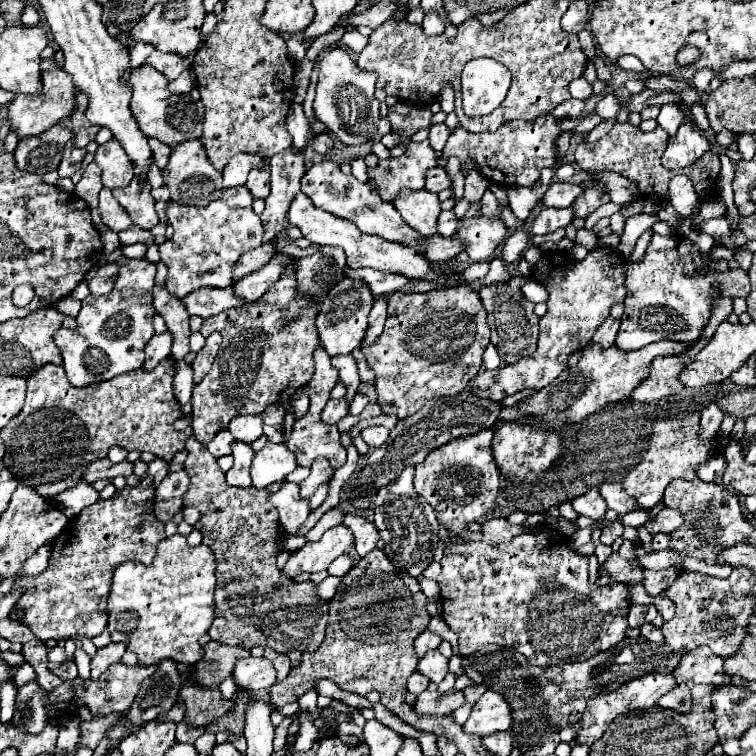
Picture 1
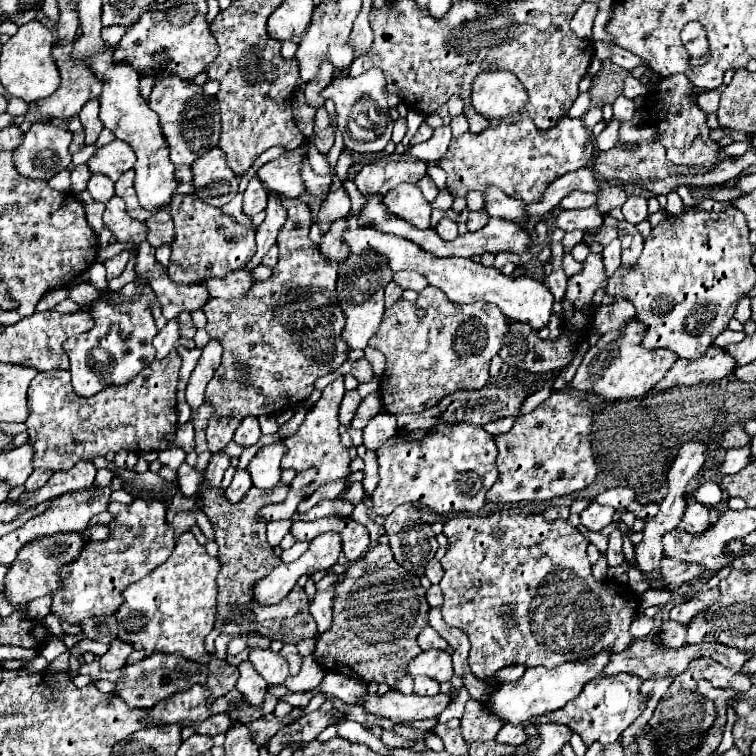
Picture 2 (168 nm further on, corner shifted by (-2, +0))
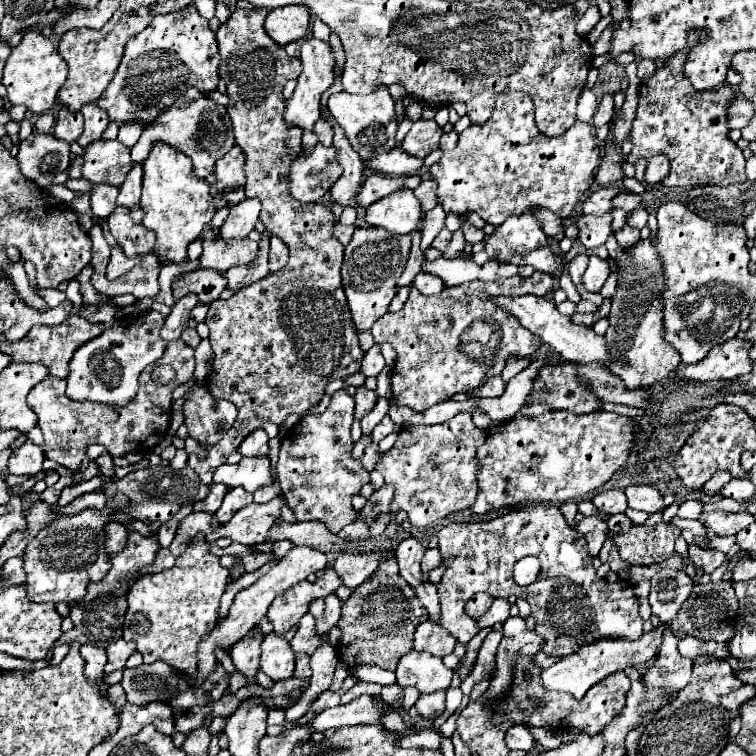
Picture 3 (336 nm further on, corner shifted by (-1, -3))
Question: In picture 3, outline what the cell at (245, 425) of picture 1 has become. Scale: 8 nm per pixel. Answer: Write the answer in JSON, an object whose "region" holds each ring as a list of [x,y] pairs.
{"region":[[[263,429],[253,431],[251,435],[245,437],[245,441],[241,443],[241,447],[237,449],[243,457],[261,457],[269,453],[269,437]]]}

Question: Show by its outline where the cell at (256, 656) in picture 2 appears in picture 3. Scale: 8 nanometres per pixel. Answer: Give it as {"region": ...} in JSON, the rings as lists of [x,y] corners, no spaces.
{"region":[[[275,633],[265,635],[261,645],[261,669],[273,679],[289,679],[295,669],[295,653],[285,637],[279,637]]]}

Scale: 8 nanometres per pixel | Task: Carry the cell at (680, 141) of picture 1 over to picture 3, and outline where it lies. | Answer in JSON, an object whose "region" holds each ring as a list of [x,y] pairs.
{"region":[[[679,51],[669,59],[655,59],[655,73],[645,79],[639,87],[639,107],[633,119],[633,149],[629,153],[629,163],[639,159],[651,159],[653,155],[667,155],[669,159],[669,175],[659,181],[663,187],[701,187],[701,185],[719,185],[727,187],[733,183],[745,183],[745,157],[735,141],[729,139],[727,125],[727,109],[735,99],[733,87],[725,81],[709,91],[695,91],[689,79],[685,77],[683,65],[687,59],[687,51]]]}

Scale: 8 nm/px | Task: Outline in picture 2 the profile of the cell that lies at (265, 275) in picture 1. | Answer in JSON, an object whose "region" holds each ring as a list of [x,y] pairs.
{"region":[[[250,270],[230,272],[230,276],[224,276],[222,280],[206,280],[206,288],[210,288],[210,296],[224,300],[246,296],[254,284],[256,280],[252,278]]]}

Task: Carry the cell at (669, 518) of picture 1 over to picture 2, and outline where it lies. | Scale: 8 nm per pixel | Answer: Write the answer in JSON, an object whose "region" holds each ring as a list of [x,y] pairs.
{"region":[[[690,502],[684,510],[684,516],[680,518],[678,530],[686,530],[692,534],[704,532],[706,528],[710,528],[710,518],[708,518],[708,508],[700,502]]]}

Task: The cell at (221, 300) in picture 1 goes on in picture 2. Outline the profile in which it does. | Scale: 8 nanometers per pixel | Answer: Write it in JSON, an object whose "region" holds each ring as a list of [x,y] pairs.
{"region":[[[142,242],[138,246],[138,258],[136,258],[136,272],[138,278],[146,280],[158,302],[162,304],[162,314],[166,320],[176,318],[176,314],[180,312],[194,312],[206,306],[206,302],[210,300],[210,294],[206,290],[204,284],[174,284],[168,276],[164,268],[154,268],[154,252],[156,248],[150,246],[148,242]]]}

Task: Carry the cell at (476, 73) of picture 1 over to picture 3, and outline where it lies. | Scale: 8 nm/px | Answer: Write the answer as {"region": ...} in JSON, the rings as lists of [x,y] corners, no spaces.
{"region":[[[509,91],[497,97],[491,119],[483,125],[469,125],[459,135],[457,149],[443,153],[429,173],[437,181],[437,197],[445,213],[463,215],[475,211],[487,223],[499,227],[507,217],[535,209],[549,209],[563,219],[571,217],[589,193],[599,155],[591,123],[575,121],[561,137],[541,135],[533,121],[529,95]]]}

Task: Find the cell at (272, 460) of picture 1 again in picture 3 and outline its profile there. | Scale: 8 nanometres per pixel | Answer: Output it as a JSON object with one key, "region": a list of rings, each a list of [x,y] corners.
{"region":[[[243,457],[237,465],[221,465],[215,475],[213,483],[223,483],[227,487],[245,487],[249,493],[263,485],[271,485],[271,463],[269,457]]]}

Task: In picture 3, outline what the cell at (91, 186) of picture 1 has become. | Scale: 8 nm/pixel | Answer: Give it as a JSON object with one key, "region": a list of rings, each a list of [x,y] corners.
{"region":[[[93,185],[91,189],[91,211],[97,217],[107,219],[117,209],[119,187],[115,185]]]}

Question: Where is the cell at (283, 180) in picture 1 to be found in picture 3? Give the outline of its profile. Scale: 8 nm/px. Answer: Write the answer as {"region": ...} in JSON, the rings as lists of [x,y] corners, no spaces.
{"region":[[[263,233],[263,241],[259,243],[259,255],[253,263],[248,265],[240,265],[231,267],[229,271],[225,271],[225,279],[227,279],[227,289],[233,289],[233,291],[239,291],[243,287],[247,287],[249,283],[255,283],[263,277],[269,275],[269,261],[267,261],[267,253],[269,253],[269,247],[267,247],[269,239],[267,239],[267,233]]]}

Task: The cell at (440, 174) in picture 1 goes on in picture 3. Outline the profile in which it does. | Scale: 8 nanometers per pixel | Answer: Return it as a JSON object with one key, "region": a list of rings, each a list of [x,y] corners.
{"region":[[[433,179],[423,181],[415,189],[415,197],[421,201],[423,211],[431,211],[437,205],[437,183],[433,183]]]}

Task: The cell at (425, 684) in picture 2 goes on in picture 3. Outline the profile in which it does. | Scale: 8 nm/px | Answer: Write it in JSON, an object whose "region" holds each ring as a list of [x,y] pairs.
{"region":[[[439,691],[439,693],[421,695],[421,699],[415,703],[415,709],[425,719],[437,719],[437,717],[441,717],[445,713],[445,693]]]}

